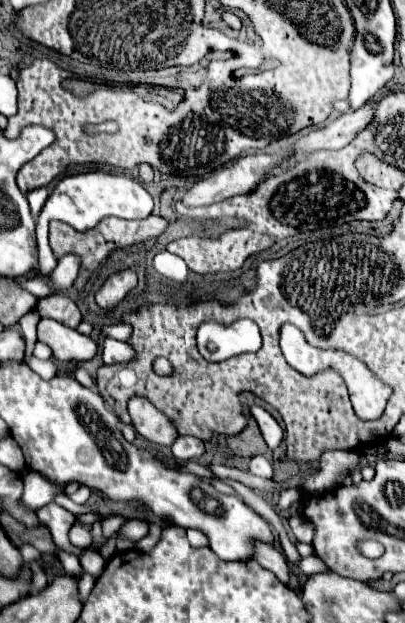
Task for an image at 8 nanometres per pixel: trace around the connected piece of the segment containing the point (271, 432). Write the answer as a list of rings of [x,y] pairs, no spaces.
[[[251,406],[251,414],[255,414],[255,420],[261,426],[261,434],[265,438],[267,446],[271,450],[275,450],[281,444],[281,438],[283,438],[283,430],[279,430],[277,420],[269,412],[265,412],[261,406]]]

